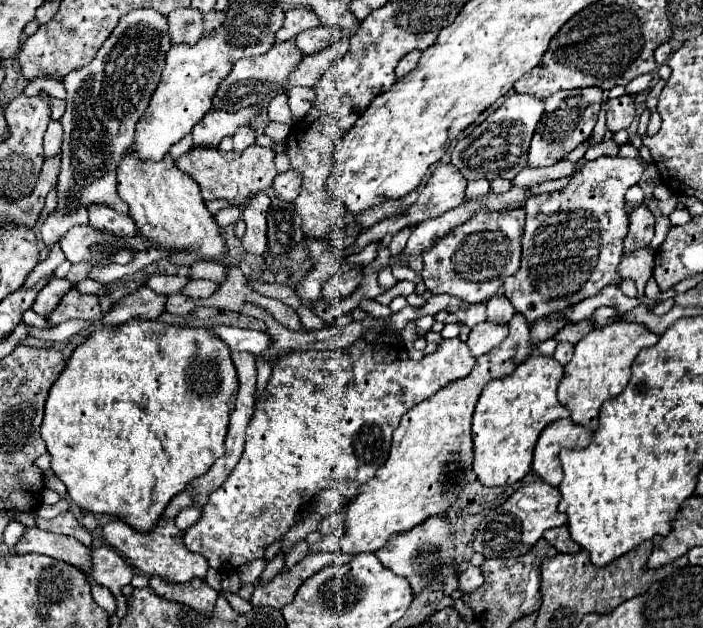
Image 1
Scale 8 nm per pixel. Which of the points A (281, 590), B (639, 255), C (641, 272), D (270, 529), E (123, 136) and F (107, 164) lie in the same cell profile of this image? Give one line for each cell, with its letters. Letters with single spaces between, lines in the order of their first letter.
A
B C
D
E F

